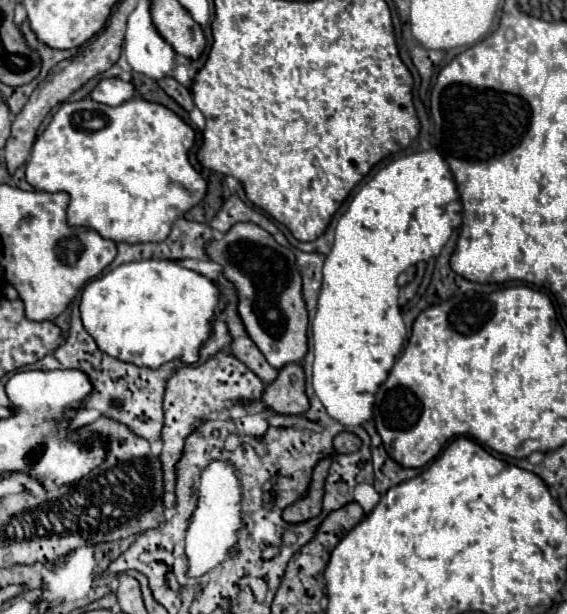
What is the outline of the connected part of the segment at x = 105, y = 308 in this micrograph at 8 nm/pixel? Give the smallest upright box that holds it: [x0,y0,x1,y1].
[79,258,221,368]

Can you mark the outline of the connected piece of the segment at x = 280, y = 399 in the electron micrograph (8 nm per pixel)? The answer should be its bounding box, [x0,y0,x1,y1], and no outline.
[261,364,309,414]

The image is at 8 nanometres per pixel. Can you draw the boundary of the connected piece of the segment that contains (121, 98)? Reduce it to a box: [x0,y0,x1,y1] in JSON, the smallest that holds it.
[91,78,135,106]

